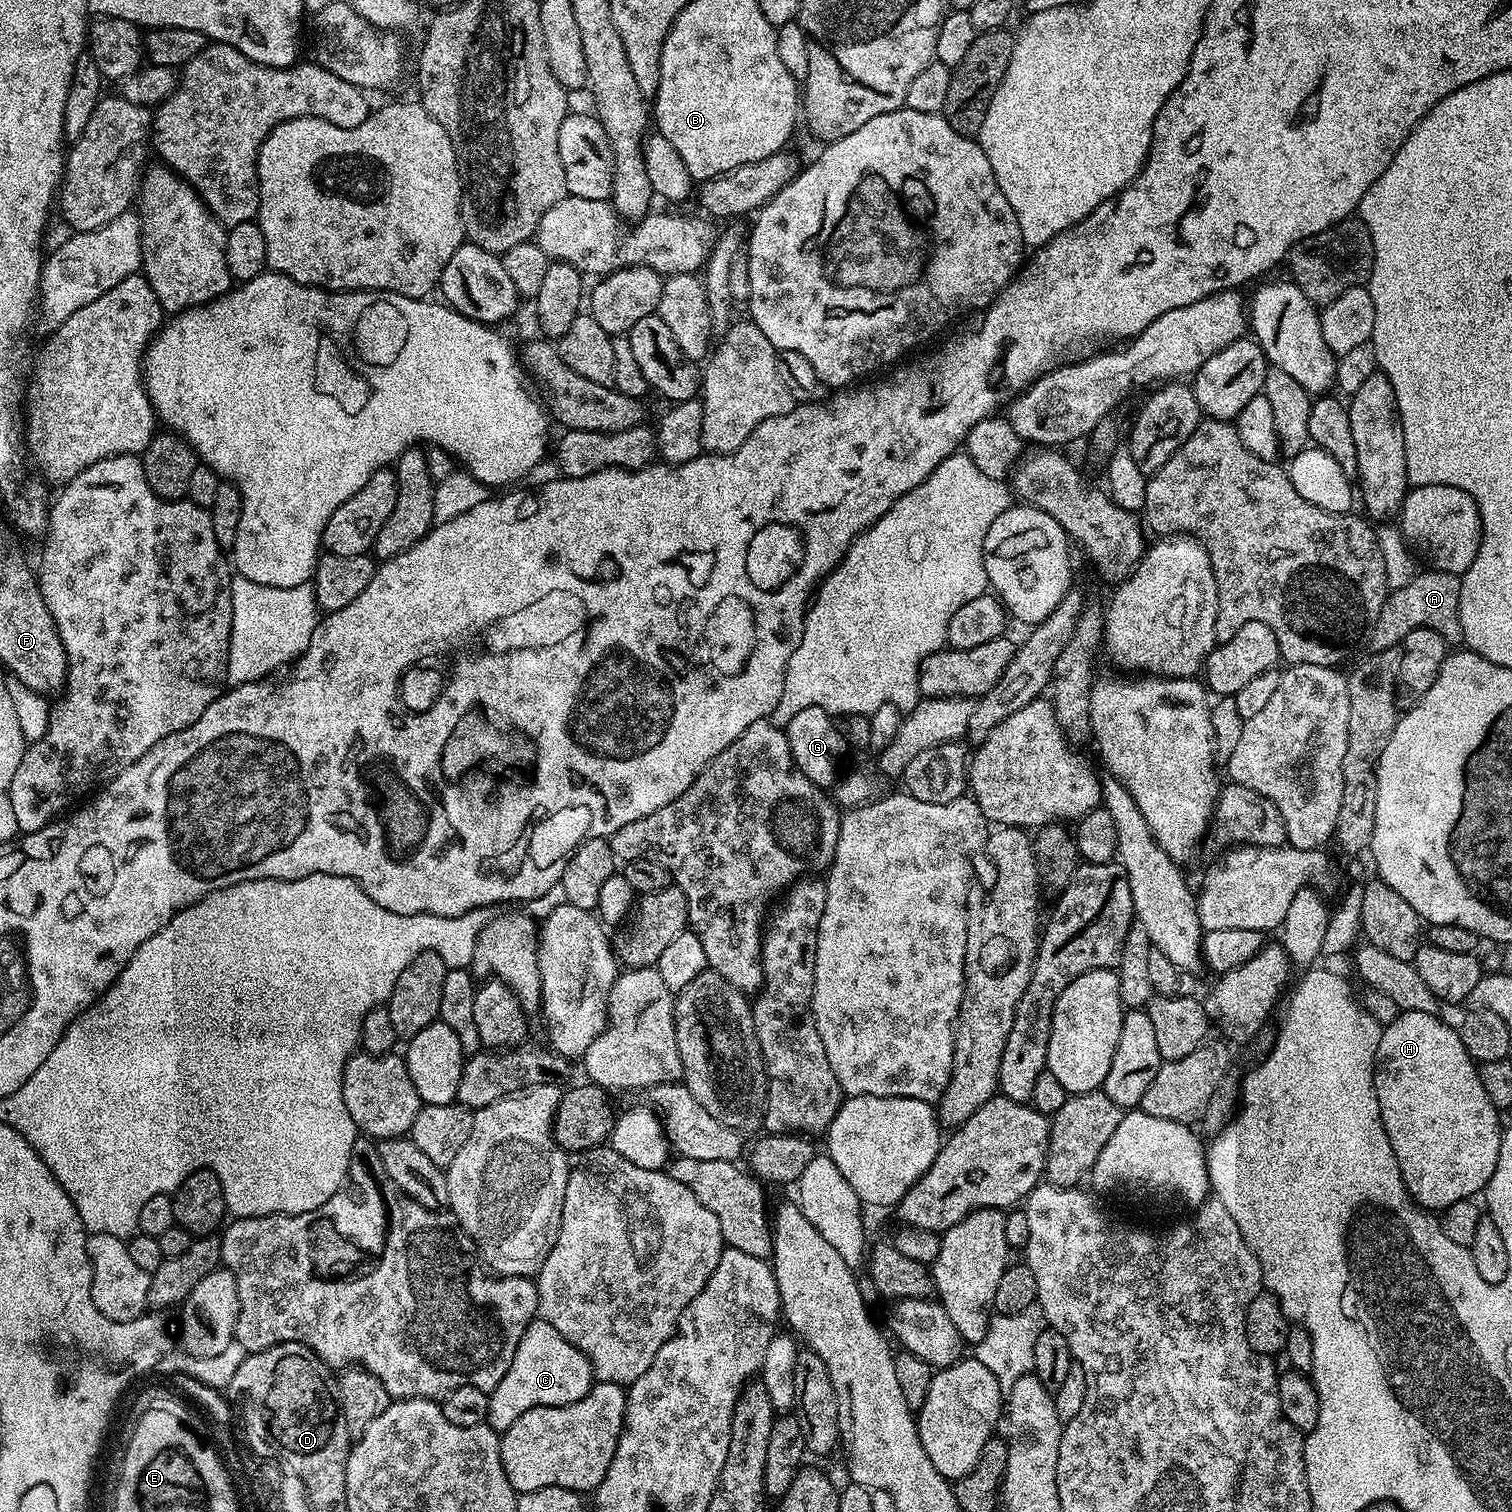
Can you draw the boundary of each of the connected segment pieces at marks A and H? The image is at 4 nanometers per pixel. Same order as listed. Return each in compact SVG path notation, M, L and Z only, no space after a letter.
M1420 570L1408 584L1393 587L1384 599L1372 631L1366 637L1369 649L1372 652L1384 652L1388 648L1396 648L1404 643L1410 630L1419 628L1438 630L1438 634L1442 634L1449 645L1459 645L1464 635L1460 621L1460 582L1460 576L1449 572Z
M1401 1011L1399 1016L1389 1024L1383 1025L1376 1051L1376 1097L1380 1107L1380 1121L1386 1130L1386 1138L1390 1138L1390 1146L1394 1150L1394 1158L1398 1162L1398 1170L1402 1174L1402 1182L1406 1186L1409 1196L1425 1210L1446 1210L1454 1206L1454 1202L1470 1200L1480 1195L1487 1189L1490 1178L1494 1174L1494 1166L1498 1166L1498 1154L1500 1153L1500 1138L1502 1135L1501 1113L1492 1104L1483 1090L1479 1081L1477 1061L1472 1059L1466 1046L1462 1046L1462 1038L1455 1027L1452 1028L1446 1021L1434 1013L1418 1013Z

